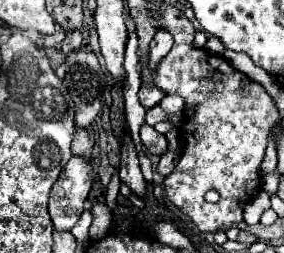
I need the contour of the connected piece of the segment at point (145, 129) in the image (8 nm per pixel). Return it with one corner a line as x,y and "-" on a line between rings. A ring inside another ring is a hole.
141,124
141,142
143,142
143,146
151,154
157,154
157,156
161,156
167,150
167,138
165,138
165,134
159,134
149,124

